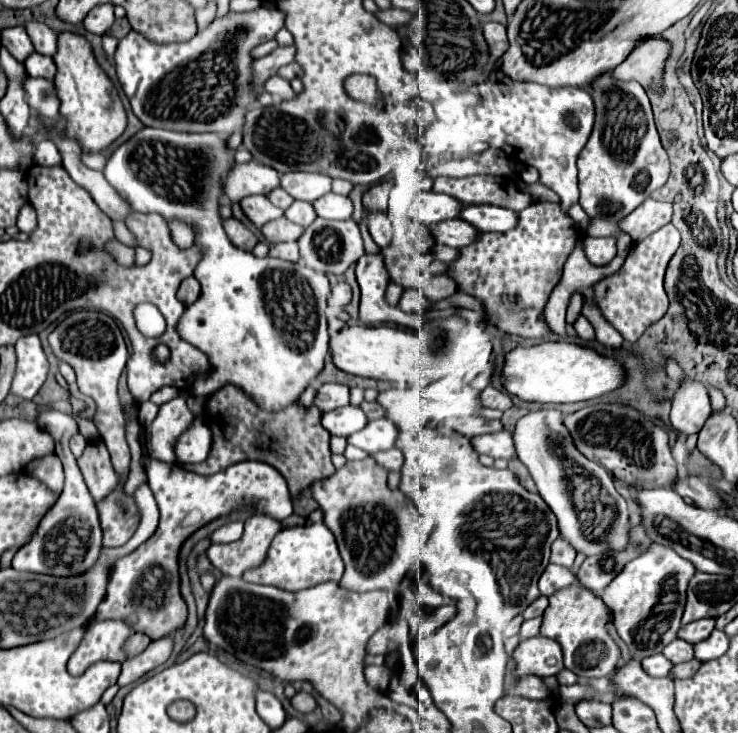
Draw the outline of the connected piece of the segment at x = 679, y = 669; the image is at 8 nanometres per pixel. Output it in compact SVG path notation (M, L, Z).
M697 659L687 661L687 663L679 663L679 665L673 667L671 677L673 677L673 679L687 679L687 677L693 677L693 673L699 669L699 665L701 665L701 661L697 661Z

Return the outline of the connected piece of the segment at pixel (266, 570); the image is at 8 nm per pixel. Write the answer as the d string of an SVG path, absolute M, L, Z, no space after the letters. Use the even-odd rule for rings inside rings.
M313 523L305 527L281 529L267 551L267 559L257 569L247 569L243 579L249 583L273 585L285 591L301 591L325 581L339 581L343 575L343 559L337 551L333 533L323 523Z

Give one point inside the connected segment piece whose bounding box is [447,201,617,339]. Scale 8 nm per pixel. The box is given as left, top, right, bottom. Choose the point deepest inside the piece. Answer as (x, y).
(513, 273)

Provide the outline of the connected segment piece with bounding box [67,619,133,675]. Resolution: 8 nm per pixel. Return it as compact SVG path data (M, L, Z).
M91 621L85 629L85 637L73 657L69 659L69 673L81 675L93 661L125 661L123 643L133 629L123 621Z

